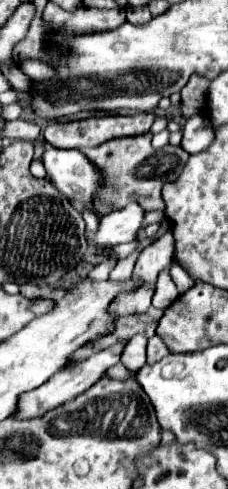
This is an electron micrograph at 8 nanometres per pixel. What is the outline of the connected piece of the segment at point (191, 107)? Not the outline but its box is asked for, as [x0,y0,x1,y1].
[180,75,206,119]

